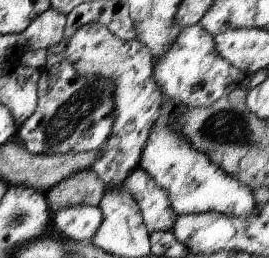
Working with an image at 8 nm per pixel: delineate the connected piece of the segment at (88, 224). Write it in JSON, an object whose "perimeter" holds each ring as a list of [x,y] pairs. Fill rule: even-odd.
{"perimeter":[[[78,204],[62,208],[52,217],[55,231],[68,240],[75,242],[91,241],[101,226],[103,213],[99,206]]]}

